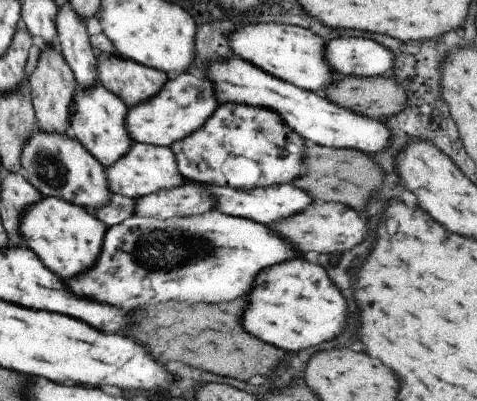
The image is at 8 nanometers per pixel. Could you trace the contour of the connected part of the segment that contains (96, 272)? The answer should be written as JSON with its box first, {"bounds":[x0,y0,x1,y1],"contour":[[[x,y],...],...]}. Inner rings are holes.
{"bounds":[63,210,298,309],"contour":[[[213,210],[201,215],[169,218],[162,220],[156,217],[131,216],[125,221],[108,228],[104,235],[101,253],[97,263],[75,275],[71,279],[63,279],[67,289],[71,289],[79,297],[91,297],[101,301],[103,305],[121,307],[121,309],[137,309],[147,305],[157,305],[165,301],[231,301],[239,297],[247,297],[259,271],[283,263],[287,259],[295,259],[298,253],[283,237],[279,237],[273,229],[256,221],[230,216]]]}

